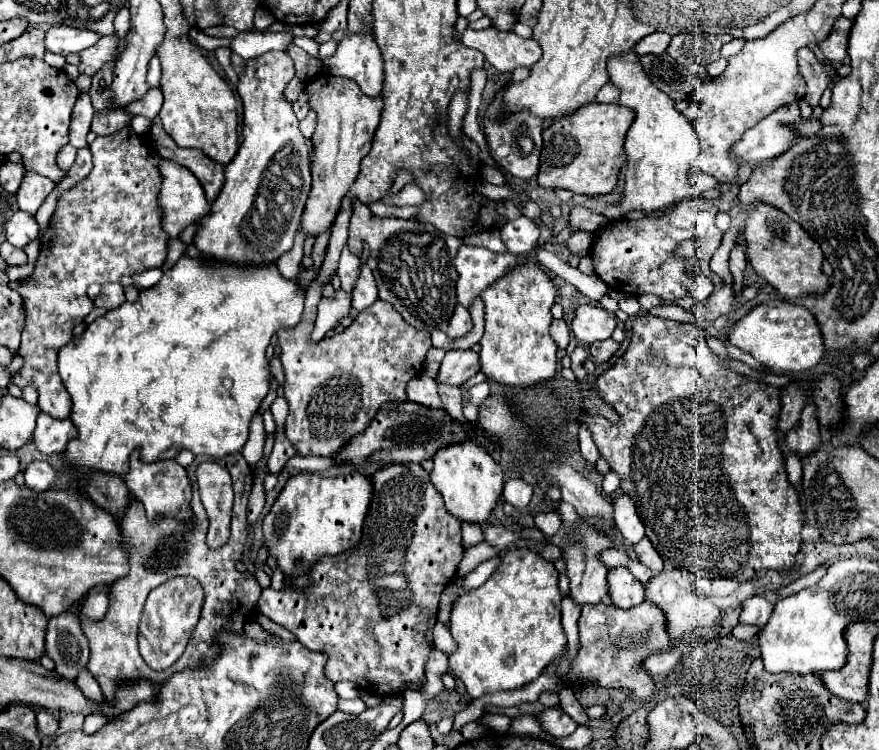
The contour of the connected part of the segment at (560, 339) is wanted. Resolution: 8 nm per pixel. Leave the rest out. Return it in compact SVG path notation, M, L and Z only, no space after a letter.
M552 320L550 336L552 336L552 340L556 342L556 346L558 346L560 350L566 350L566 346L568 346L568 342L570 342L570 328L566 326L564 320Z

